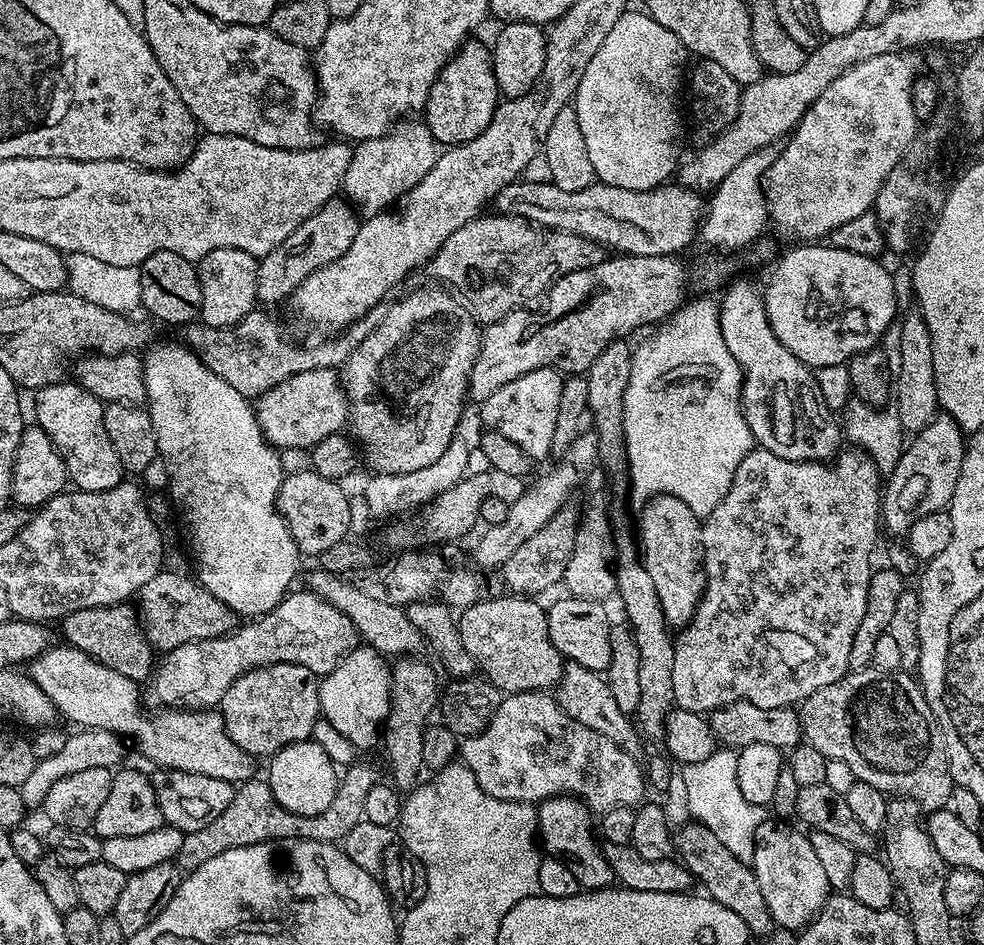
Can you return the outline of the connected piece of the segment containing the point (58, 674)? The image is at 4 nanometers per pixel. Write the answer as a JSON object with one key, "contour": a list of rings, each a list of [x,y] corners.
{"contour":[[[50,646],[38,659],[31,661],[30,675],[34,683],[42,690],[42,694],[46,694],[50,702],[54,702],[57,713],[63,719],[65,716],[70,723],[76,724],[72,726],[79,726],[84,730],[101,728],[107,732],[115,732],[121,738],[133,736],[140,743],[141,754],[146,759],[153,760],[156,766],[164,770],[206,774],[206,778],[222,778],[234,786],[253,779],[254,757],[246,750],[242,750],[242,746],[238,746],[238,742],[234,742],[230,734],[226,734],[224,717],[219,711],[165,707],[160,710],[164,712],[147,712],[140,705],[140,692],[136,689],[139,688],[137,681],[126,678],[126,674],[118,674],[118,670],[110,670],[110,666],[102,666],[102,662],[82,654],[82,650],[67,646],[59,647]]]}

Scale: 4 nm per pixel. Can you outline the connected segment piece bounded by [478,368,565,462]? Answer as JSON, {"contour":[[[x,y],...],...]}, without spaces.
{"contour":[[[539,368],[530,370],[530,374],[522,374],[522,378],[514,378],[514,382],[506,382],[502,390],[490,394],[484,403],[479,405],[481,412],[488,420],[496,420],[495,431],[506,434],[510,442],[522,446],[533,462],[540,462],[552,451],[554,426],[558,419],[558,402],[562,402],[562,386],[565,377],[555,368]]]}

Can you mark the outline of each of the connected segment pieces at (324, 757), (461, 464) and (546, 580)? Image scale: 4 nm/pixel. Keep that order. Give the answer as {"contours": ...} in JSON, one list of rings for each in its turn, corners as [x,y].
{"contours":[[[[314,739],[299,740],[278,750],[267,764],[266,779],[270,790],[276,801],[286,810],[299,816],[313,816],[322,814],[322,810],[326,810],[326,806],[334,802],[334,794],[340,788],[341,781],[338,766]]],[[[464,434],[457,436],[450,442],[450,446],[446,446],[446,450],[442,454],[442,458],[438,458],[438,462],[434,462],[432,468],[424,468],[422,470],[414,470],[404,474],[386,474],[385,472],[377,472],[369,475],[369,480],[364,484],[364,504],[368,507],[368,512],[376,520],[388,520],[400,518],[403,512],[419,509],[421,506],[432,501],[437,494],[445,492],[450,482],[464,479],[469,471],[468,459],[471,458],[474,448],[468,445],[468,440]]],[[[565,506],[554,514],[538,534],[526,538],[514,554],[499,569],[498,576],[504,579],[504,584],[509,593],[517,596],[527,596],[529,598],[539,597],[539,592],[544,592],[547,588],[552,588],[555,584],[559,585],[566,574],[566,566],[574,552],[574,538],[576,537],[576,526],[580,523],[581,513],[575,512],[572,506]]]]}

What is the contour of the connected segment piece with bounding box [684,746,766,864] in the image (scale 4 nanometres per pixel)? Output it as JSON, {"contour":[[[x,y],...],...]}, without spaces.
{"contour":[[[723,746],[717,747],[716,751],[710,754],[710,758],[704,759],[699,767],[704,770],[688,770],[684,776],[684,800],[688,803],[688,812],[695,823],[701,824],[704,828],[710,830],[710,834],[714,834],[714,838],[719,838],[722,846],[726,846],[726,850],[730,850],[730,854],[734,854],[734,858],[738,858],[744,864],[751,864],[754,854],[756,853],[756,832],[766,823],[764,816],[765,809],[759,804],[751,804],[742,796],[742,792],[738,786],[738,756],[731,748]]]}

